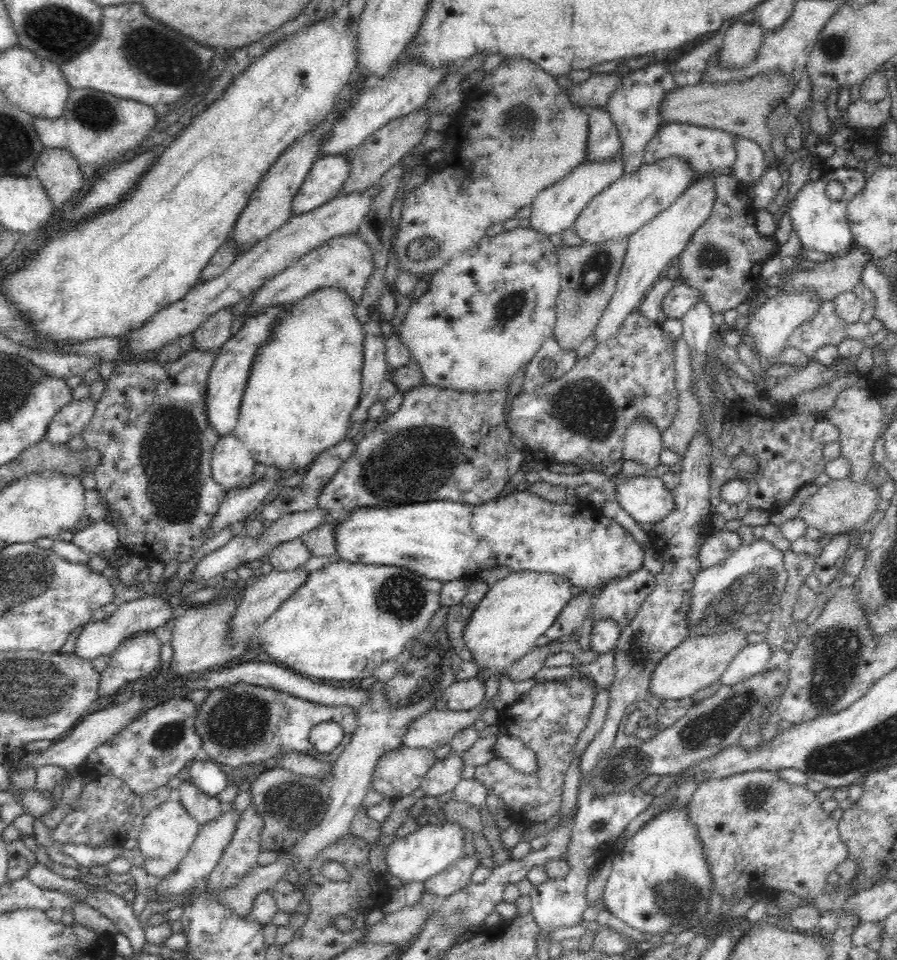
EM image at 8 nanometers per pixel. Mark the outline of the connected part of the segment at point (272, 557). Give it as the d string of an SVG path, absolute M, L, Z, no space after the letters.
M300 539L278 544L266 556L266 561L277 572L294 572L306 564L311 557L310 551Z

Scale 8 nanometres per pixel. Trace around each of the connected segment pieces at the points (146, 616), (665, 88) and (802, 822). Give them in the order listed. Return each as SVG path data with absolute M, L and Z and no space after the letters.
M156 595L124 602L106 620L92 620L82 626L81 633L75 640L74 650L70 654L82 661L91 661L102 655L109 655L130 636L146 630L154 631L158 626L169 624L175 615L178 615L178 612L172 611L168 600Z
M656 60L644 67L632 70L632 76L623 78L622 86L612 93L606 109L613 120L620 139L620 159L622 174L632 174L644 165L643 154L648 141L662 124L659 106L663 97L676 88L675 79L666 65Z
M748 770L702 781L687 804L687 814L697 826L713 876L714 893L719 892L724 899L738 896L738 902L747 896L747 886L765 886L780 892L788 890L806 900L823 894L826 876L846 860L848 849L838 838L838 821L831 818L830 813L824 812L820 804L814 791L806 789L805 785L790 784L780 779L774 771Z

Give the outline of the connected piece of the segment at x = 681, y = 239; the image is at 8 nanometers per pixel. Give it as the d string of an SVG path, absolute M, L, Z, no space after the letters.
M713 173L695 179L668 210L658 213L645 226L629 236L624 262L618 272L614 292L592 330L596 345L601 345L617 335L626 316L639 310L640 304L654 283L665 275L671 260L684 250L686 242L691 240L694 232L707 220L714 202L714 185L710 181L710 175Z

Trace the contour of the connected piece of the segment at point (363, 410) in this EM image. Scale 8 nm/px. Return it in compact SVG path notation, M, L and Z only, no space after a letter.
M386 333L381 336L365 336L360 398L350 412L349 427L366 421L368 409L377 401L377 392L382 381L389 377L391 370L385 359L385 340Z

